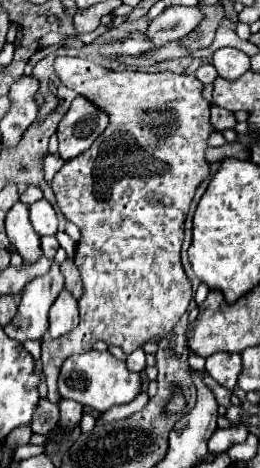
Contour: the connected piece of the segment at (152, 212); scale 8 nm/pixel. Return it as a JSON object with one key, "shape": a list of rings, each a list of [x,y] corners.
{"shape":[[[58,57],[54,63],[56,75],[60,77],[62,85],[74,89],[78,95],[88,97],[92,103],[96,103],[98,107],[102,107],[108,115],[110,115],[110,127],[106,127],[106,131],[94,141],[94,145],[82,153],[82,157],[74,157],[74,161],[66,161],[64,167],[54,175],[52,179],[52,189],[56,195],[56,203],[60,207],[60,211],[64,213],[64,217],[72,223],[78,225],[80,229],[80,241],[76,243],[76,257],[74,263],[80,269],[82,275],[82,297],[78,299],[80,303],[80,323],[76,329],[72,329],[70,333],[66,333],[64,337],[52,339],[52,341],[42,341],[42,371],[46,375],[46,385],[48,385],[48,399],[50,403],[60,403],[62,397],[58,393],[56,387],[56,377],[60,373],[62,363],[66,361],[66,357],[74,355],[74,353],[86,353],[92,349],[92,345],[96,341],[104,341],[106,345],[118,345],[124,353],[132,353],[134,349],[142,347],[146,341],[150,341],[152,337],[164,337],[170,333],[170,329],[174,329],[174,325],[178,323],[178,319],[186,313],[190,301],[192,301],[192,283],[184,273],[182,261],[180,261],[180,249],[182,249],[182,241],[184,241],[184,221],[190,209],[190,203],[194,199],[194,191],[196,187],[210,175],[210,167],[208,161],[204,159],[204,151],[208,147],[208,137],[214,131],[214,127],[210,125],[210,105],[208,101],[202,97],[202,83],[194,77],[194,75],[178,75],[172,71],[160,71],[160,73],[142,73],[142,71],[130,71],[130,69],[104,69],[92,61],[86,59],[78,59],[78,57]]]}

